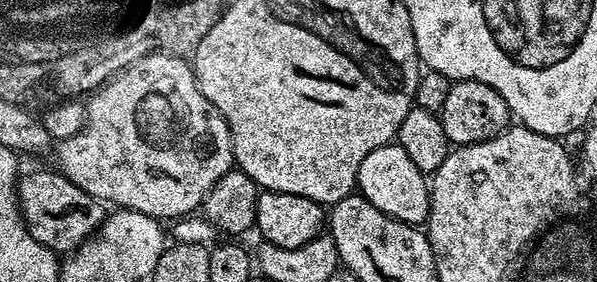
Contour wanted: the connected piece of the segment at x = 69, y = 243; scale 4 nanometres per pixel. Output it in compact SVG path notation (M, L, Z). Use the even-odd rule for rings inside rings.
M52 170L22 174L17 185L17 201L21 205L25 226L35 241L51 248L54 253L72 253L100 231L107 207L100 199L79 189L79 185L72 183L60 170Z

